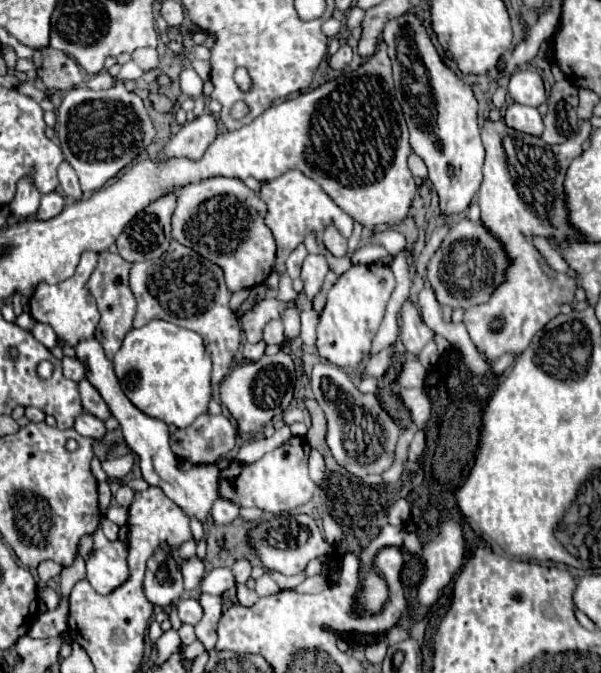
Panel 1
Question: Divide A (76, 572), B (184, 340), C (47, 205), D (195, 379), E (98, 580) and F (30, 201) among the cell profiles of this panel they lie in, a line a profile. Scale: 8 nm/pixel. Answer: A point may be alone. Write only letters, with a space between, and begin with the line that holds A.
A
B D
C
E
F

